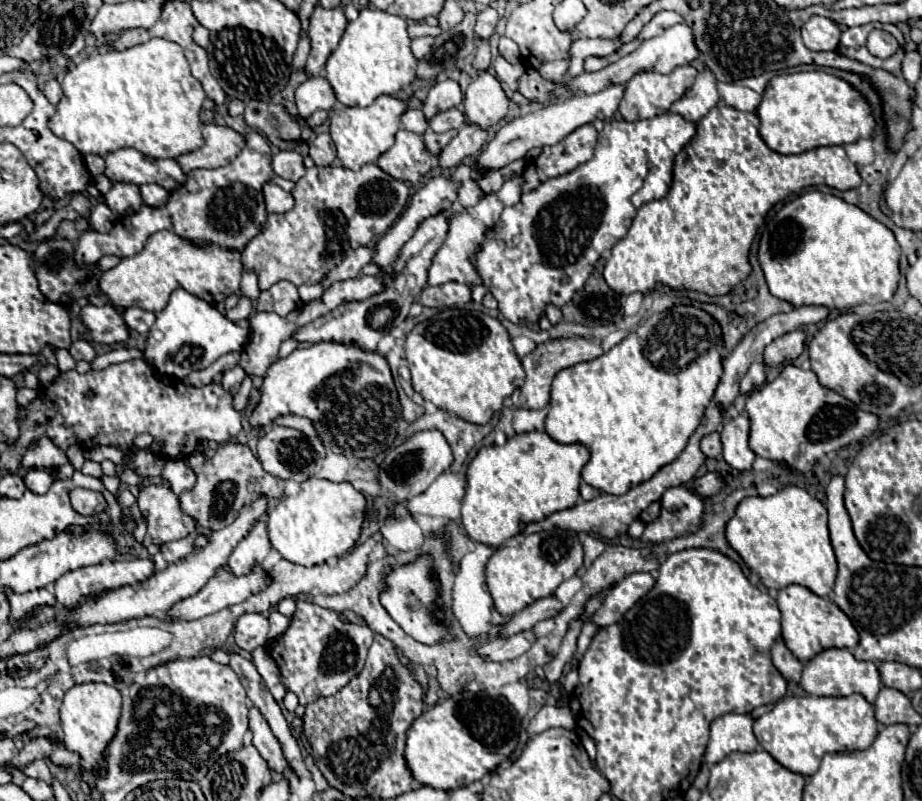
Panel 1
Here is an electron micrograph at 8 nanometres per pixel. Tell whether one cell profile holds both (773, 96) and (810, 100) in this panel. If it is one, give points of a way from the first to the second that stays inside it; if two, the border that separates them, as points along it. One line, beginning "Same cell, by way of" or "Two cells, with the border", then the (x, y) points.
Same cell, by way of (794, 98)

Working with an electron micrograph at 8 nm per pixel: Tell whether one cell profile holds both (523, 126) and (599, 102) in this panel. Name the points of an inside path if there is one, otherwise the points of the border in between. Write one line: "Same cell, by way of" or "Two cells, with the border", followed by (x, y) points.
Same cell, by way of (561, 110)

